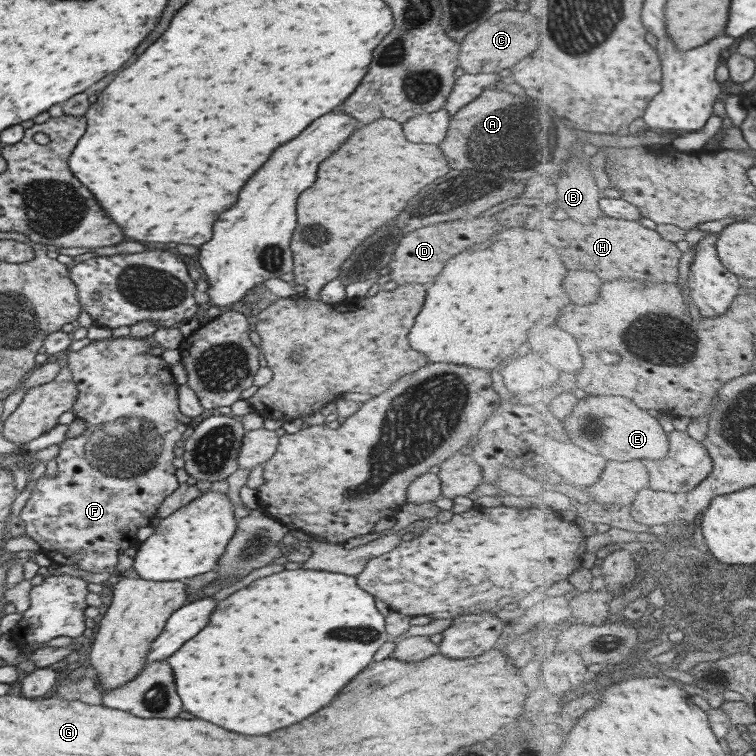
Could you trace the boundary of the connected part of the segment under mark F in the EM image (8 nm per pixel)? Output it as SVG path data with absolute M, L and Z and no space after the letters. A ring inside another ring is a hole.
M130 335L123 337L109 337L100 340L93 340L88 345L78 351L67 349L66 366L71 371L71 380L75 383L77 397L71 410L75 418L84 421L86 429L81 434L75 434L75 437L67 437L59 444L56 462L56 472L53 476L40 476L30 492L29 498L19 512L19 518L25 524L25 535L33 539L40 546L40 550L53 563L60 566L75 566L87 572L103 574L103 572L112 571L117 564L118 554L122 554L129 546L133 546L133 537L138 528L149 525L149 521L154 517L161 501L178 487L175 479L175 467L171 463L177 454L175 442L181 438L181 433L190 426L192 418L179 412L177 399L177 385L169 371L169 366L161 359L161 356L153 356L147 352L149 347L153 347L145 339L134 338Z

